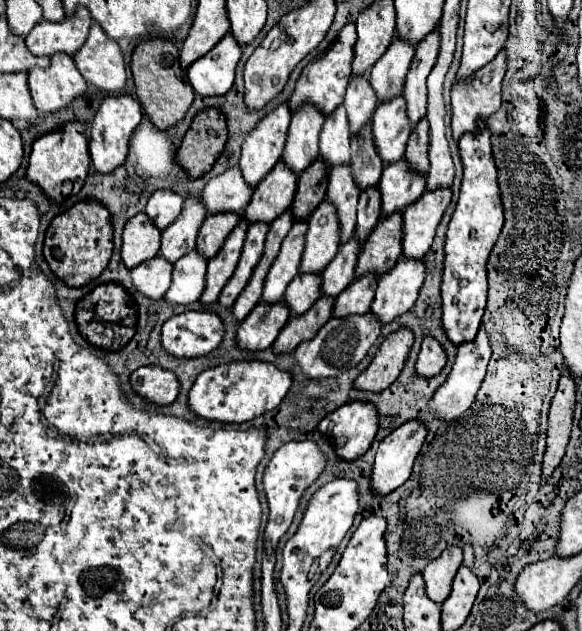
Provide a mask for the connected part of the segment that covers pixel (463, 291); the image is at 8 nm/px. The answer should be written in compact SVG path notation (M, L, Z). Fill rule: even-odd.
M480 122L478 134L462 136L458 148L464 176L460 186L460 198L446 232L442 276L442 326L448 340L456 346L460 346L462 342L472 342L480 328L488 290L486 260L504 224L500 190L496 184L496 168L490 150L490 130L486 128L486 122Z

